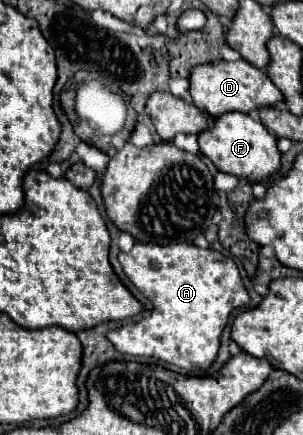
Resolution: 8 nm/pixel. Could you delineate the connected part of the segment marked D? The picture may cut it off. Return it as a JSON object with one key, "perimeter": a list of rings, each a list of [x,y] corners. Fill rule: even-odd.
{"perimeter":[[[239,59],[235,63],[221,61],[221,63],[207,63],[207,65],[195,67],[191,71],[189,81],[191,81],[189,93],[193,97],[193,105],[197,105],[203,113],[207,111],[207,115],[211,117],[219,117],[219,115],[233,113],[233,111],[253,113],[255,109],[283,103],[281,91],[277,91],[277,87],[267,77],[267,73],[253,67],[245,59]]]}

